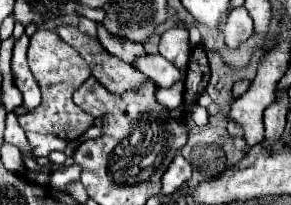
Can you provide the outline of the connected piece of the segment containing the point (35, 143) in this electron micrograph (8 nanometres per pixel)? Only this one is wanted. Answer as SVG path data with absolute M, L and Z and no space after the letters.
M27 132L26 136L36 158L48 157L52 151L64 150L64 146L66 146L64 140L60 140L52 134Z

